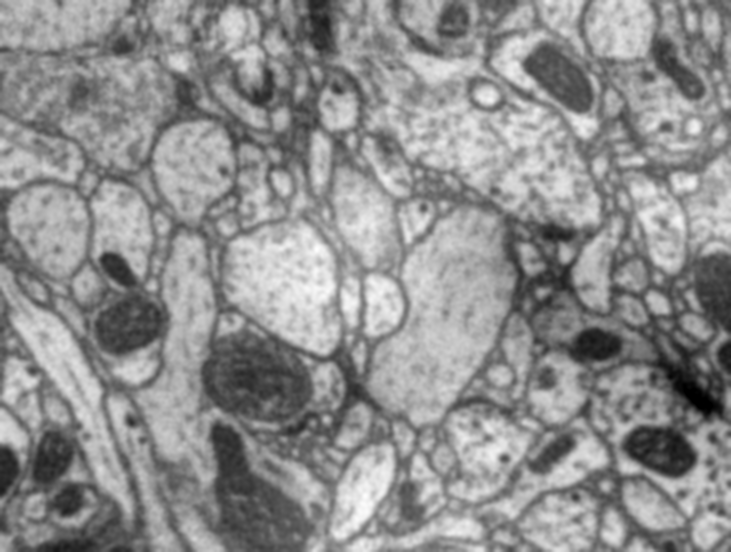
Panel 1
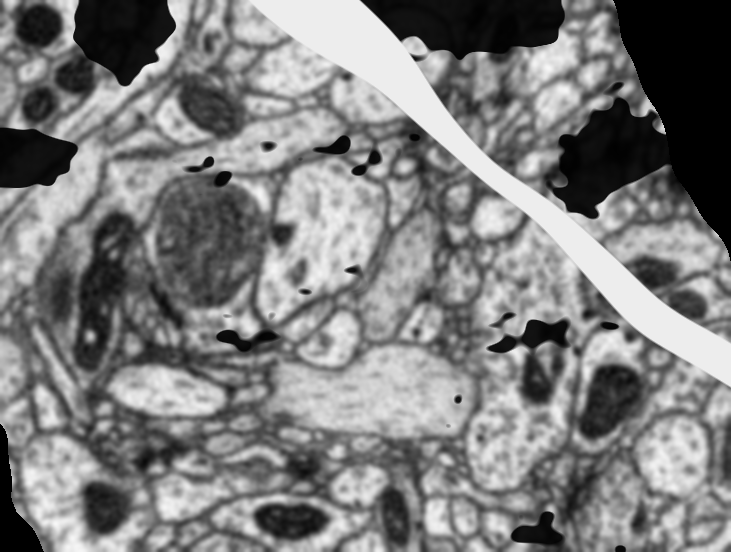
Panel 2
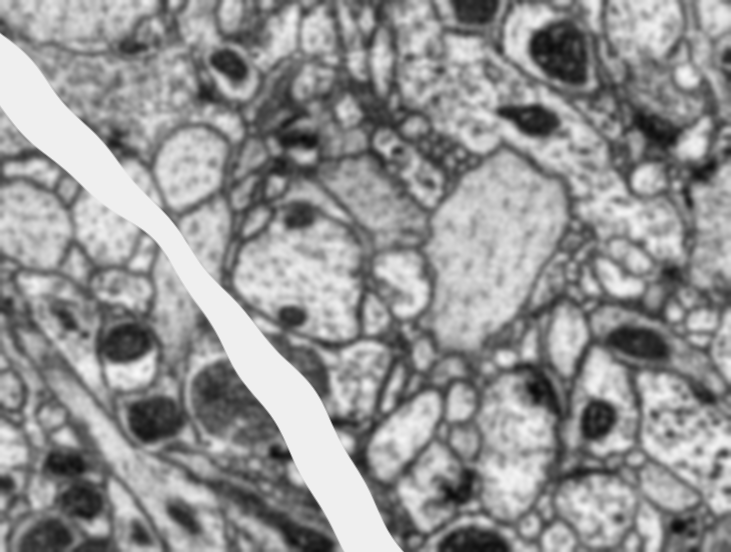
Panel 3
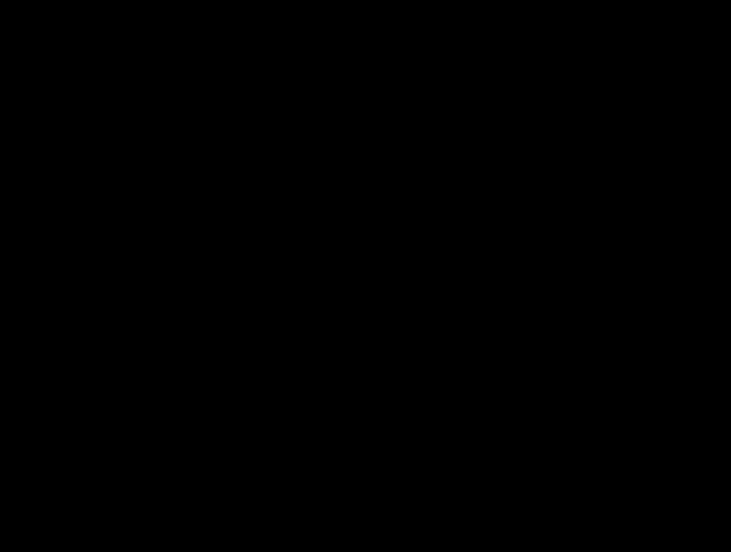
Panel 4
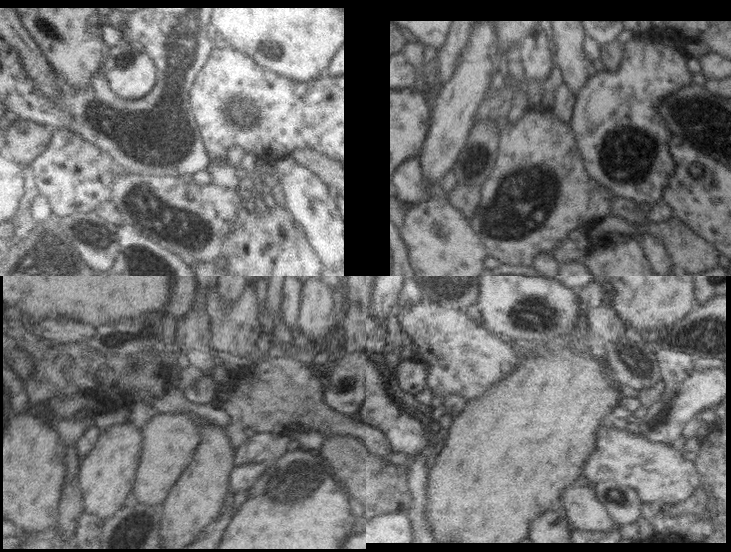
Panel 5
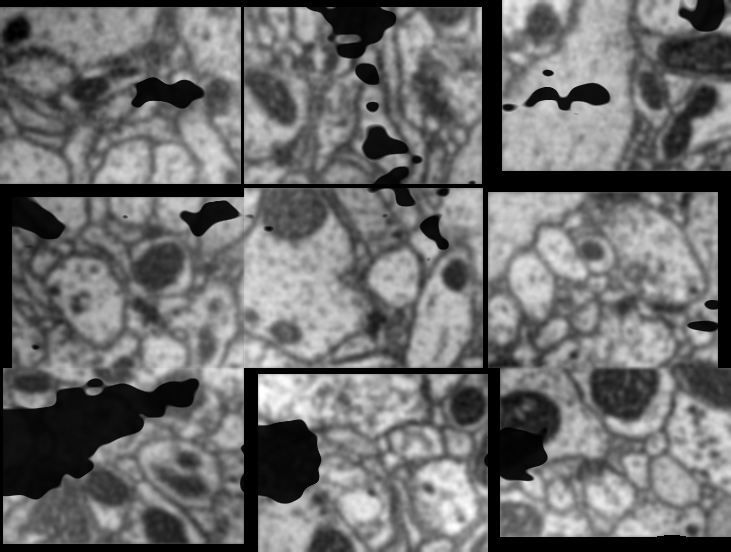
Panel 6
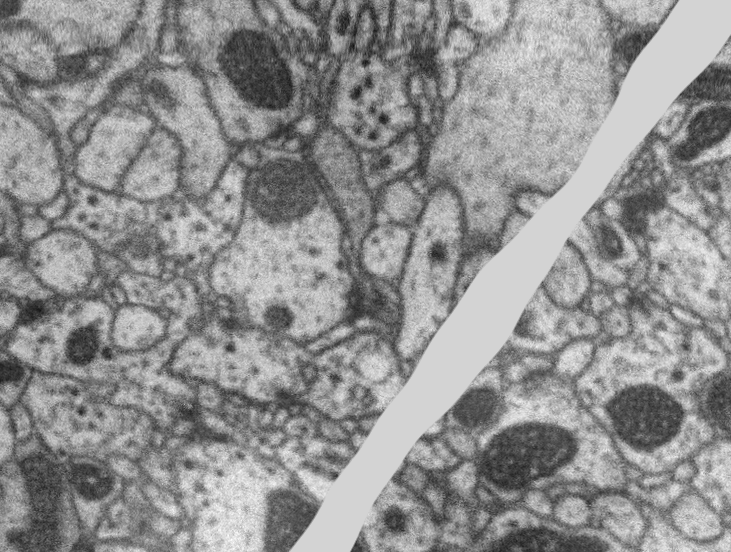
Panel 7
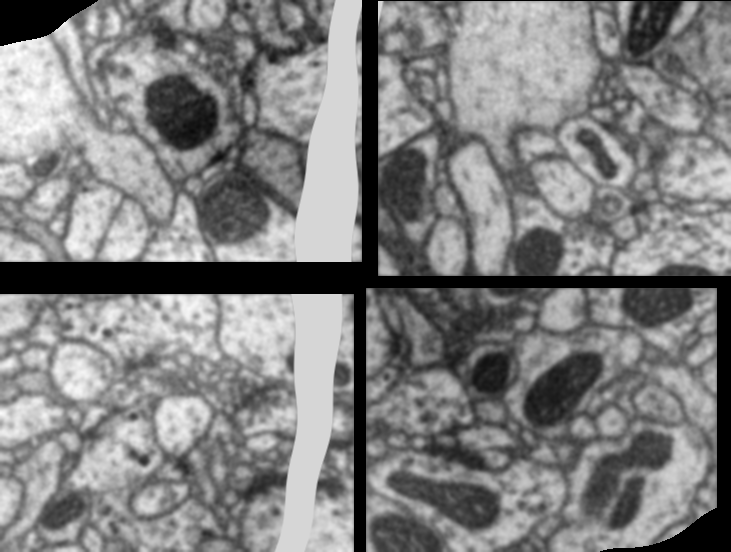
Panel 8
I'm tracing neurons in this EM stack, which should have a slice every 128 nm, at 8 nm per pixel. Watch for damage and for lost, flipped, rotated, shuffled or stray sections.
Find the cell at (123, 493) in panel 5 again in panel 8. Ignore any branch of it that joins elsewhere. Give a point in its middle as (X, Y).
(94, 205)

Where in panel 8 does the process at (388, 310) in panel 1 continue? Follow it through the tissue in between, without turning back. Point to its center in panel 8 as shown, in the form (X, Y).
(447, 252)

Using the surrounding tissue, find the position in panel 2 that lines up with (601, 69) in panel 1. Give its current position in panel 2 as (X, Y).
(620, 445)

